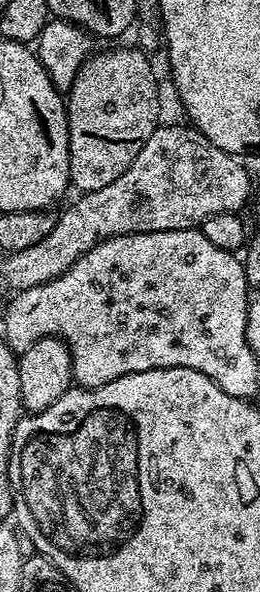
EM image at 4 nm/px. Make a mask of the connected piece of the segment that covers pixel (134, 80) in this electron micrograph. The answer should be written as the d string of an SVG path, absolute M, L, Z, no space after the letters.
M138 47L132 49L107 49L104 53L92 52L77 71L70 89L66 90L67 126L69 127L69 171L71 185L83 193L96 193L101 187L109 187L121 171L137 159L137 151L145 147L149 135L161 124L159 118L159 85L151 70L152 58Z

